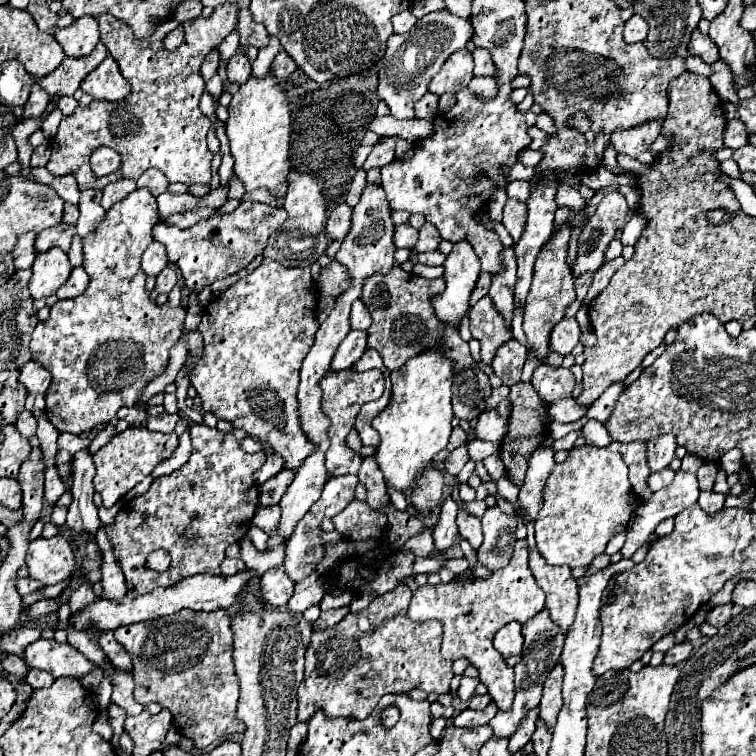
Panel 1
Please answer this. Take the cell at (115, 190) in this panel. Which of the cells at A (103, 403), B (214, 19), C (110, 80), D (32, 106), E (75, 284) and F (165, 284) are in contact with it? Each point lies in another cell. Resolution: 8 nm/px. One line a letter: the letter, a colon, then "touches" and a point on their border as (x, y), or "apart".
A: touches (122, 199)
B: touches (119, 180)
C: apart
D: apart
E: apart
F: apart

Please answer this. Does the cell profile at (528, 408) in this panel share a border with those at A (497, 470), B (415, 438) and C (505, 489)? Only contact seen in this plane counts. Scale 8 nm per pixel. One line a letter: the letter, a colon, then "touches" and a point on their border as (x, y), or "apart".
A: touches (503, 462)
B: apart
C: touches (512, 481)

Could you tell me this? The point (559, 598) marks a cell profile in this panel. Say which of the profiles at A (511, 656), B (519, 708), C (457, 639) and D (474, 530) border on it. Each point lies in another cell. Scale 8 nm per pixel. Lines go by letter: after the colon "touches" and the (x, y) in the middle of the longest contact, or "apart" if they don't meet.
A: apart
B: touches (554, 622)
C: touches (536, 581)
D: apart

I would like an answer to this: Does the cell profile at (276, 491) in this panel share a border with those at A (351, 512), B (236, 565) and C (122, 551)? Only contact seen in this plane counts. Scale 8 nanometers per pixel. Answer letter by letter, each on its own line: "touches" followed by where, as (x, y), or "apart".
A: apart
B: apart
C: touches (258, 494)

